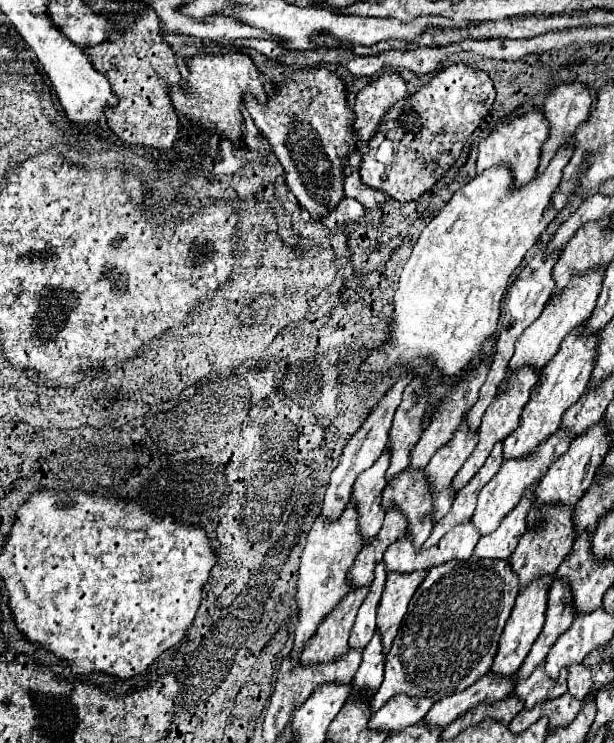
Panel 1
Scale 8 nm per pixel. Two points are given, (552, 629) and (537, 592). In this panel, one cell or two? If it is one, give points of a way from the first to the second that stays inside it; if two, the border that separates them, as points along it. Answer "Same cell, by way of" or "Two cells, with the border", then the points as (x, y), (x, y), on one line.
Two cells, with the border (514, 676), (523, 665), (527, 654), (531, 651), (533, 644), (535, 644), (543, 629), (547, 611), (548, 589), (550, 588), (551, 580)

